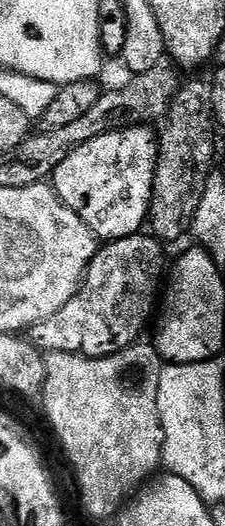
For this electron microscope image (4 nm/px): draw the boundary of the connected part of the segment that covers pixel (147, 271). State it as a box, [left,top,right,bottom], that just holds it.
[29,233,164,359]

